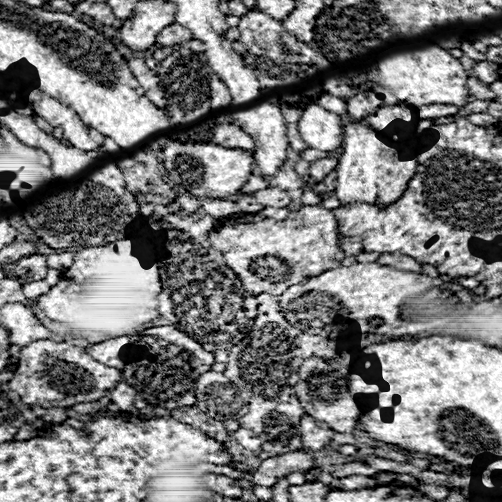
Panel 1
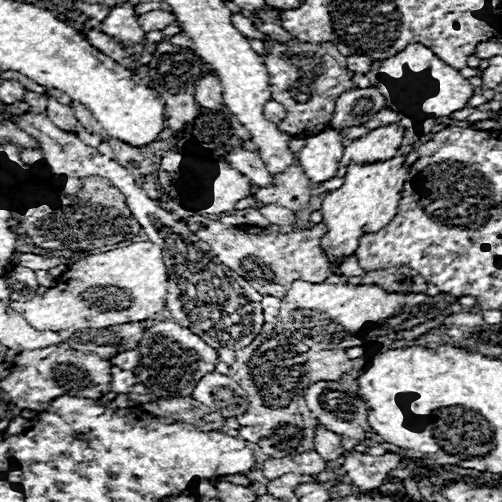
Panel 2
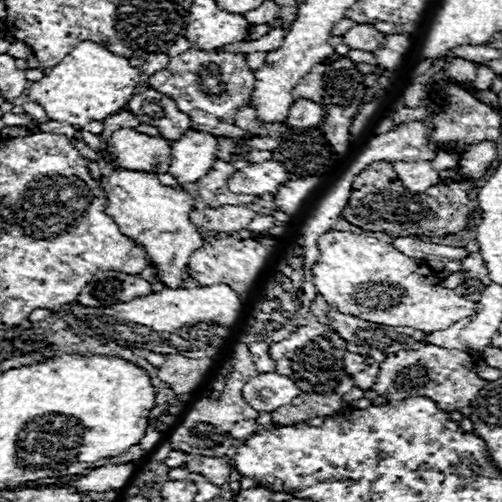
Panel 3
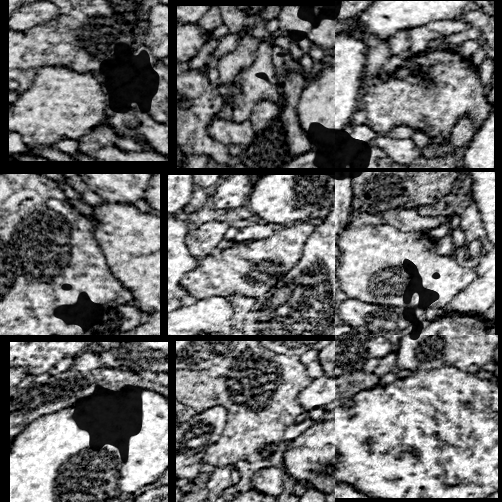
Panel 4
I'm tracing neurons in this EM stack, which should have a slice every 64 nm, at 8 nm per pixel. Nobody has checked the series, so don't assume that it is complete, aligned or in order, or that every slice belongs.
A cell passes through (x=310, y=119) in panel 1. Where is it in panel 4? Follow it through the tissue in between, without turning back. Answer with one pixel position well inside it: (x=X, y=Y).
(x=177, y=184)

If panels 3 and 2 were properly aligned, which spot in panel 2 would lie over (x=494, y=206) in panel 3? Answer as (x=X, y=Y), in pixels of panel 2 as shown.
(x=1, y=216)

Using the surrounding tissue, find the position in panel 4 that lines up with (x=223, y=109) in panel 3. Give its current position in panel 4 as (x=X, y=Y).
(x=200, y=124)

